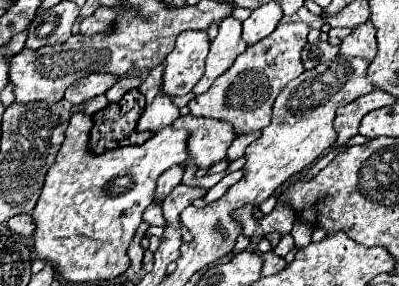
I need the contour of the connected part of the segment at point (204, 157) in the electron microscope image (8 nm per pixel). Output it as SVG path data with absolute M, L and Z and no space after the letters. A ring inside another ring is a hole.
M180 116L174 124L174 128L188 130L188 160L180 166L186 168L194 164L200 168L210 168L216 162L220 162L226 156L226 148L230 146L232 138L236 136L232 126L222 120L212 118L196 118L196 116Z

